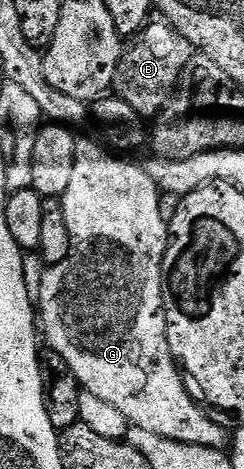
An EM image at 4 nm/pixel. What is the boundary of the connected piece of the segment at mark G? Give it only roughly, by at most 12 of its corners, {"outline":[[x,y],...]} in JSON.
{"outline":[[76,139],[40,332],[151,437],[225,449],[166,337],[145,167]]}

